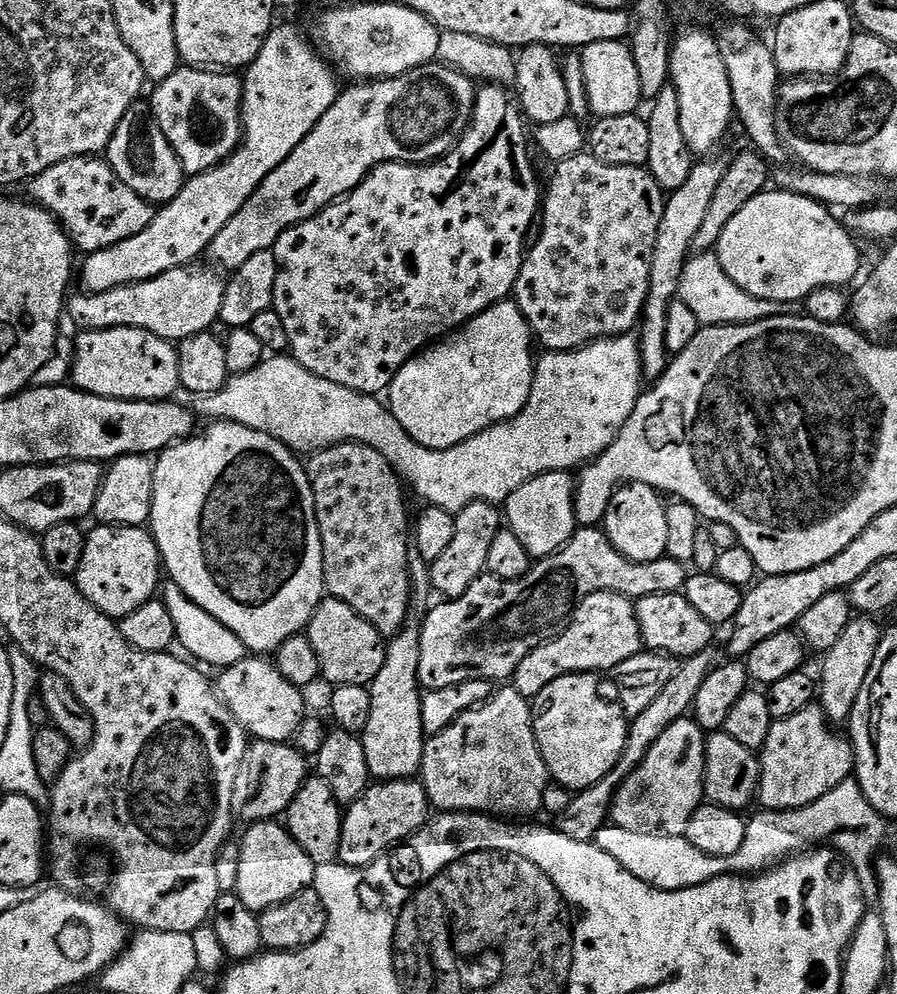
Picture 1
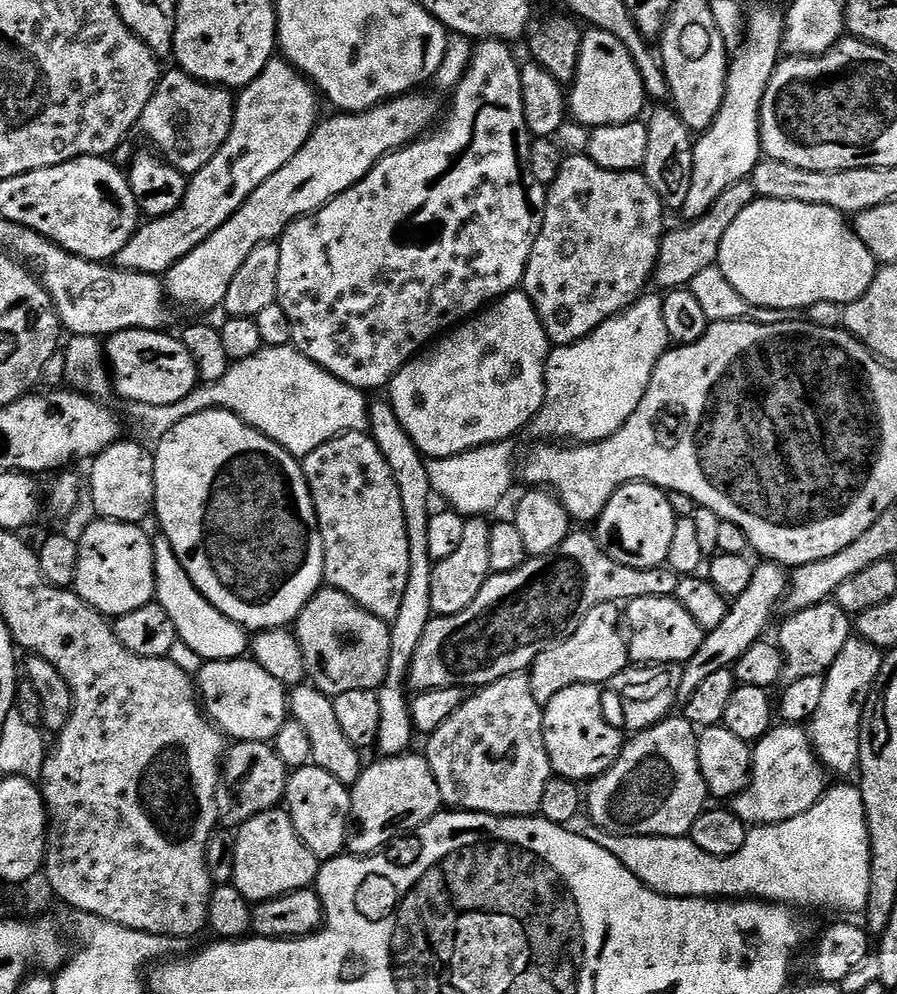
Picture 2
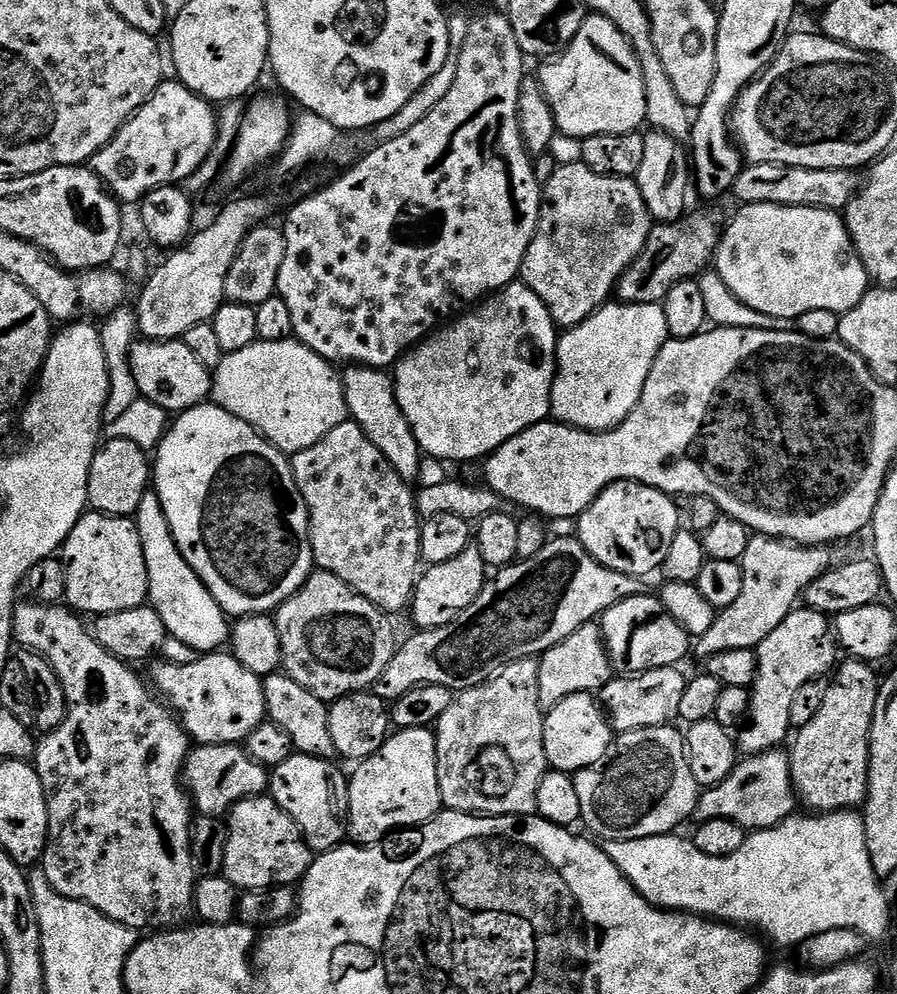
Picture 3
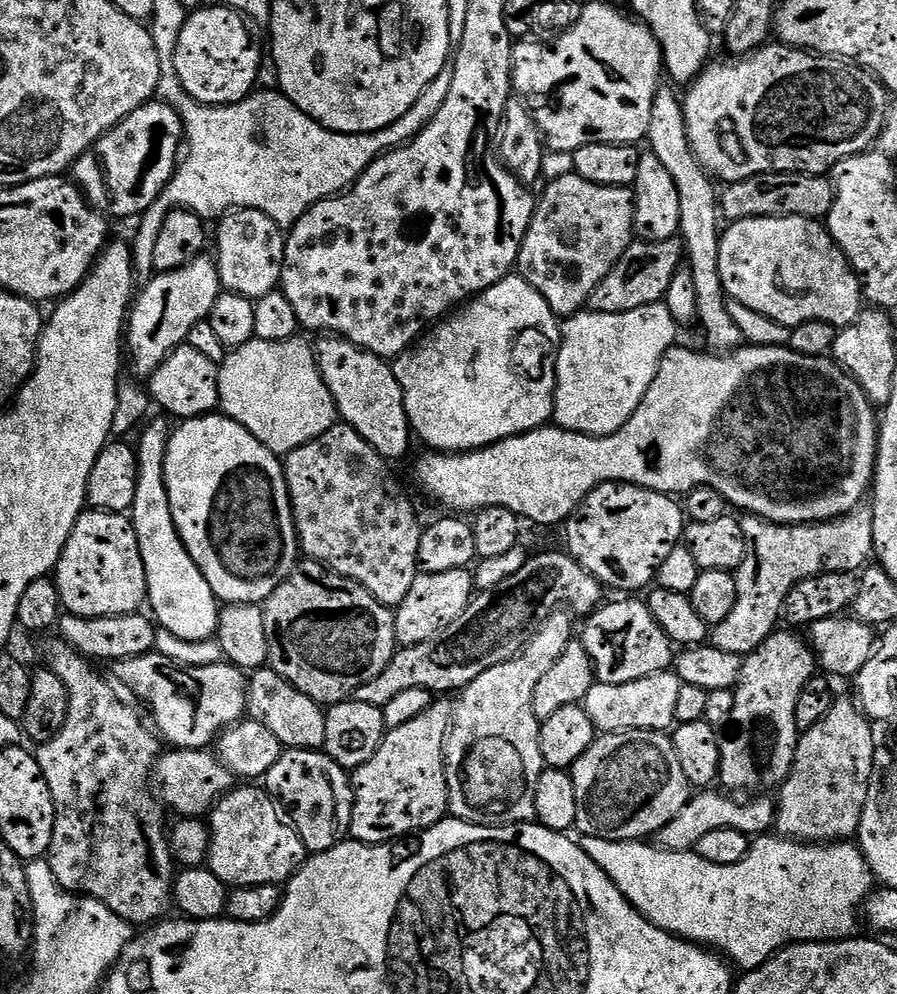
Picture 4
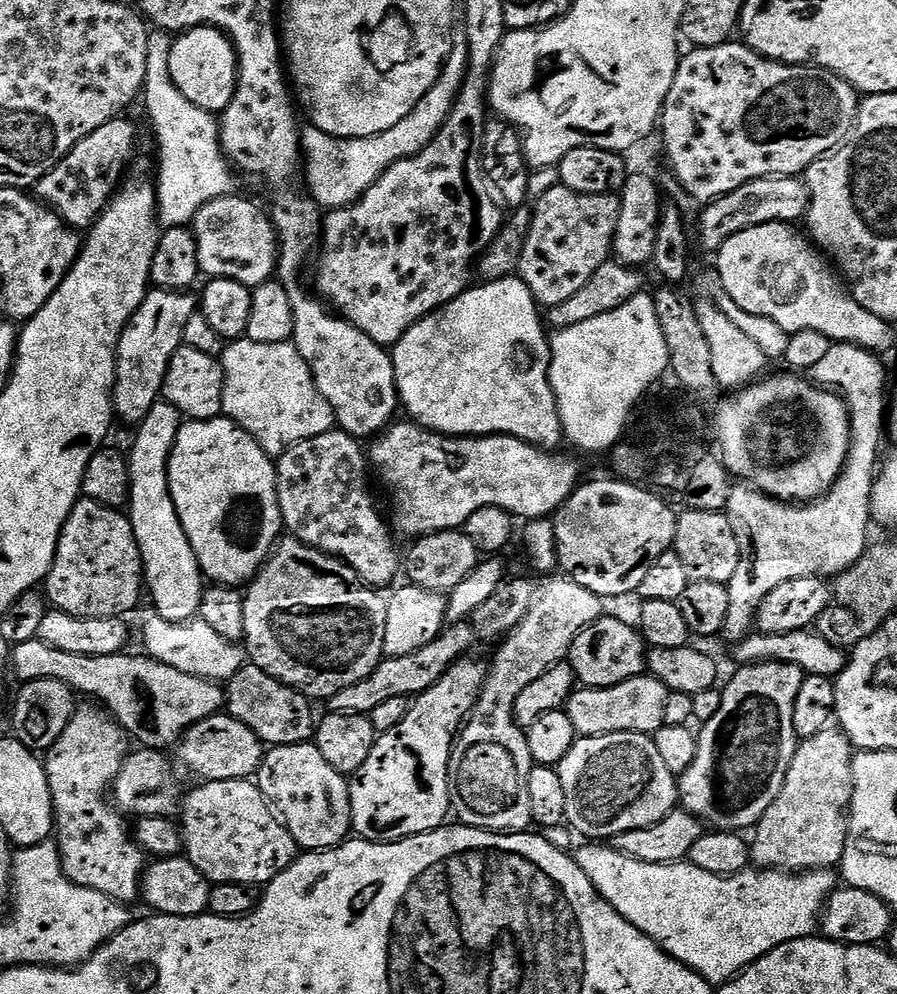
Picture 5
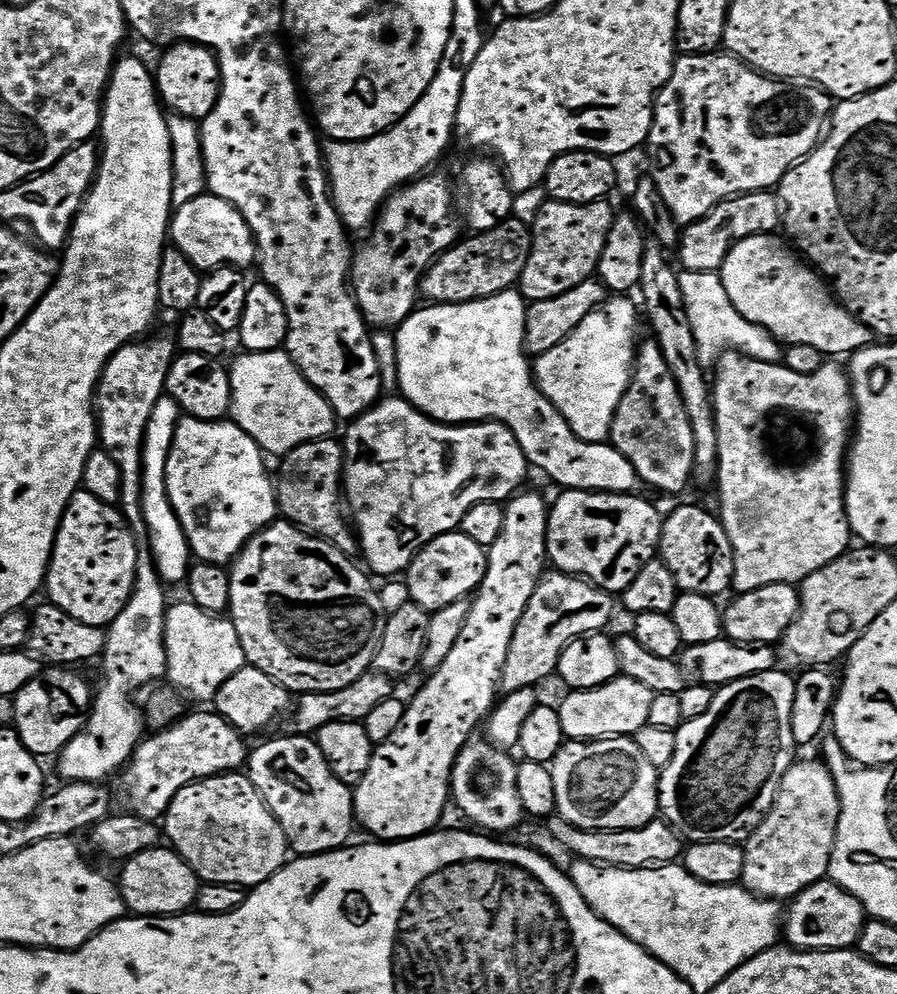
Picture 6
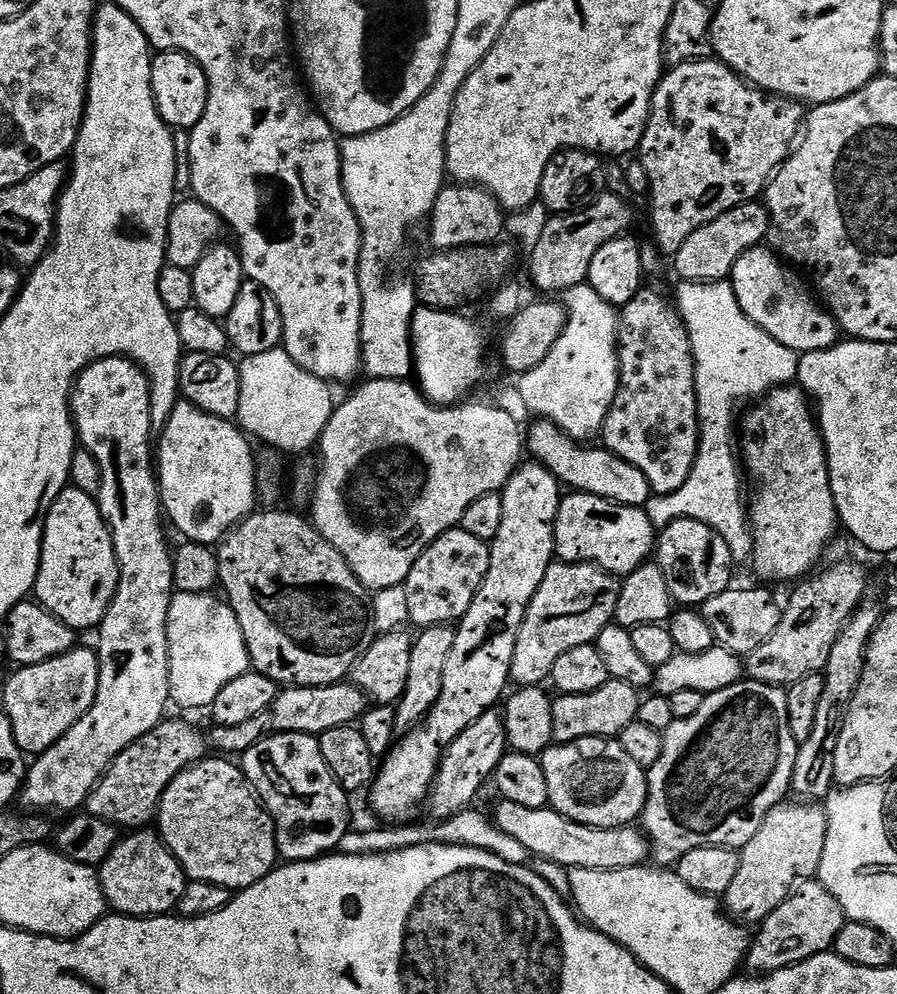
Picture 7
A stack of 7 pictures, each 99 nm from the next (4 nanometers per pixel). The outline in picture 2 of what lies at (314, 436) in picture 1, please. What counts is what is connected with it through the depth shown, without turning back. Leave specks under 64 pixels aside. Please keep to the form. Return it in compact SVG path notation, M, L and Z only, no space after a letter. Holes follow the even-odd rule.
M645 294L640 297L636 303L631 304L625 312L620 312L614 318L610 318L602 326L598 326L598 330L594 330L584 340L579 340L573 344L562 344L553 347L548 353L548 364L544 368L544 381L546 382L546 398L544 399L544 405L538 415L536 415L534 424L535 427L540 427L545 432L545 437L548 438L560 438L556 436L565 436L565 441L579 442L582 444L591 444L594 440L605 440L607 436L612 436L618 431L621 426L630 418L630 414L634 414L634 410L638 410L638 402L642 402L642 398L646 394L646 390L650 386L650 378L654 374L654 366L664 356L664 353L668 351L670 347L670 341L668 338L668 331L666 330L666 322L662 319L662 306L664 305L663 299L658 295L651 296L651 294ZM266 348L254 358L229 363L226 374L213 384L200 384L182 402L166 406L150 403L128 404L128 416L135 428L151 442L159 442L182 418L190 418L211 408L225 408L241 416L251 428L282 446L290 455L303 458L343 432L362 432L368 428L370 400L361 389L350 386L334 374L322 370L297 348ZM508 442L487 444L450 458L429 459L427 466L433 493L439 499L441 496L451 511L465 518L487 517L512 488L512 446Z

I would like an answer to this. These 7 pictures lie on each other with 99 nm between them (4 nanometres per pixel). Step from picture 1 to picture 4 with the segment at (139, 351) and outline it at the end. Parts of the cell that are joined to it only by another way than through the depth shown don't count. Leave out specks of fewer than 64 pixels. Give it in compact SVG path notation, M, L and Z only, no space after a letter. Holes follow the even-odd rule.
M185 342L160 363L152 376L147 377L146 392L151 403L155 407L157 404L158 407L165 408L169 417L180 416L181 421L193 420L196 416L206 416L217 411L220 403L219 377L220 369L217 364L198 354L198 350Z

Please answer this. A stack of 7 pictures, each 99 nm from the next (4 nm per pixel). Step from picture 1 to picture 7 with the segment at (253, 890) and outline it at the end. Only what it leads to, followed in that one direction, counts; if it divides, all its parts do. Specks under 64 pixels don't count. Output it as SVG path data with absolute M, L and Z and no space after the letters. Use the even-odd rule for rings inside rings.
M228 758L216 759L220 760L203 759L178 774L166 786L160 799L158 831L189 881L214 882L214 886L243 890L265 880L277 867L276 824L260 803L251 782L244 777L243 767L239 763L231 764Z

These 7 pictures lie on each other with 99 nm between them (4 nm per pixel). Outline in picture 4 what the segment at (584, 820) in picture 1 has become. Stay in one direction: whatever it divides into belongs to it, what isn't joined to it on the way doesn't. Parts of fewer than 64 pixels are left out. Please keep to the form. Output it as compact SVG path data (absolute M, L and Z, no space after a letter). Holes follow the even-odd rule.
M868 506L855 508L847 516L841 516L839 520L826 520L819 524L772 524L760 516L745 515L740 520L740 525L742 538L746 542L746 554L734 573L738 598L734 602L734 610L730 610L730 615L711 629L710 644L713 648L737 652L741 658L758 646L762 646L762 642L766 642L766 638L777 631L782 620L780 611L786 602L786 594L790 594L795 584L811 576L821 576L823 572L859 573L874 556L872 510Z

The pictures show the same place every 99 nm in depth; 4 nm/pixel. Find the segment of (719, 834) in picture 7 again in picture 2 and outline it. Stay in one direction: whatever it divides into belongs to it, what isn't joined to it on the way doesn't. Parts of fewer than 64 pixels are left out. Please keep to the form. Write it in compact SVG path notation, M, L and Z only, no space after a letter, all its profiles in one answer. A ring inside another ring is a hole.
M825 602L818 606L810 606L801 612L793 612L783 617L780 624L780 640L778 647L784 655L785 681L811 676L823 676L830 666L834 666L834 658L846 646L853 635L854 624L849 613L843 612L835 602Z

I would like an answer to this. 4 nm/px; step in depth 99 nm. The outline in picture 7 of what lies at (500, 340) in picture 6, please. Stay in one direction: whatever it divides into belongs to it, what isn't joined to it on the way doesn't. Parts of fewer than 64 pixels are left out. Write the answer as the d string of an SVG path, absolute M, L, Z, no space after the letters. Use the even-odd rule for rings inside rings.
M417 307L412 317L414 376L425 400L437 406L455 406L484 380L484 332L459 311ZM539 418L533 419L527 425L528 440L526 436L526 452L528 452L533 461L541 464L546 470L550 470L556 475L556 479L560 481L561 485L567 486L569 489L585 492L591 496L598 498L606 498L615 504L625 504L631 508L644 508L648 500L654 495L652 488L646 482L646 474L642 474L642 470L638 470L638 466L630 466L630 462L626 462L622 458L618 458L612 452L608 451L603 446L597 448L588 448L592 446L585 446L579 440L573 440L572 437L567 436L558 425L549 420L542 420Z

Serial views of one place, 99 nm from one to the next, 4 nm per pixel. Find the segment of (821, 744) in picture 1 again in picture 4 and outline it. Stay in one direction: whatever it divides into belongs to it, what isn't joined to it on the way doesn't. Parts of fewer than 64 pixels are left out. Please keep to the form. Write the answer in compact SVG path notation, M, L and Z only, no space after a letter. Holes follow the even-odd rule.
M700 790L689 798L686 806L682 806L682 810L678 810L678 814L674 814L670 822L666 822L663 830L656 833L655 843L671 852L690 852L702 839L702 834L710 834L710 830L738 830L745 832L750 838L755 838L773 827L776 820L776 805L771 799L767 800L767 795L760 794L755 798L748 798L752 800L743 804L740 801L743 799L733 798L723 791L720 791L721 793L712 791L714 790Z

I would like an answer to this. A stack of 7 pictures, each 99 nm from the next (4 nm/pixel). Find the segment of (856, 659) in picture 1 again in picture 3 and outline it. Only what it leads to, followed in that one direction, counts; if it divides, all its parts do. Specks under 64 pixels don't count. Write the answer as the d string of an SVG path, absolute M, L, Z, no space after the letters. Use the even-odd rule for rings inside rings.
M851 658L845 661L835 669L826 690L826 702L822 702L818 714L799 728L796 741L795 736L791 741L792 786L799 803L816 814L856 810L868 797L870 726L881 677L876 676L871 663Z

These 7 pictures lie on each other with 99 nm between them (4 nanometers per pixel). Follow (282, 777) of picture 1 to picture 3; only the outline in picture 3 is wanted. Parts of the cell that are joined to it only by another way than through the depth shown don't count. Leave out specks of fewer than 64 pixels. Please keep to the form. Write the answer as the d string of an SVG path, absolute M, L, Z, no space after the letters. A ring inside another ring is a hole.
M201 744L188 753L182 783L199 815L224 818L238 802L265 795L270 788L270 772L240 744Z

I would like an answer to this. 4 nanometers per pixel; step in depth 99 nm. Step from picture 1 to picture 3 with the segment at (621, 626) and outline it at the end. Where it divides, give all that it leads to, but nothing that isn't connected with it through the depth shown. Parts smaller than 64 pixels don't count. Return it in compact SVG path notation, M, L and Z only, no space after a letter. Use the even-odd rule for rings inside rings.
M593 622L574 630L570 638L558 642L550 650L539 657L538 663L538 702L541 708L553 708L562 698L570 698L574 694L599 693L614 678L612 663L604 645L604 636L600 632L599 623Z

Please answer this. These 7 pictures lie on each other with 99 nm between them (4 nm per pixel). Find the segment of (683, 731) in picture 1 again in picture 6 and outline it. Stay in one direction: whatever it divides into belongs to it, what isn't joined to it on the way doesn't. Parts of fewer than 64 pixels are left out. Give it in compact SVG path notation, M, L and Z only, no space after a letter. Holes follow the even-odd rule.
M614 736L611 740L565 742L553 758L550 767L554 778L556 812L559 819L567 824L573 824L584 832L613 832L641 828L651 820L657 819L660 810L660 772L654 766L650 766L650 761L642 755L642 750L638 750L635 739Z

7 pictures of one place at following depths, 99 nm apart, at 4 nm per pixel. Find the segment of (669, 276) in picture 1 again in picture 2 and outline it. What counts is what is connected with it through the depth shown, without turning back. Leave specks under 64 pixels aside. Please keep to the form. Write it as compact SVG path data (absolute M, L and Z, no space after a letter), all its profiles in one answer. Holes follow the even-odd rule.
M764 4L747 13L746 31L739 48L735 49L728 66L726 90L722 106L714 122L699 133L692 153L694 166L690 178L690 190L682 209L683 219L691 222L702 218L718 198L739 180L751 177L752 171L762 159L760 147L760 103L766 94L766 86L782 59L784 46L784 12Z

